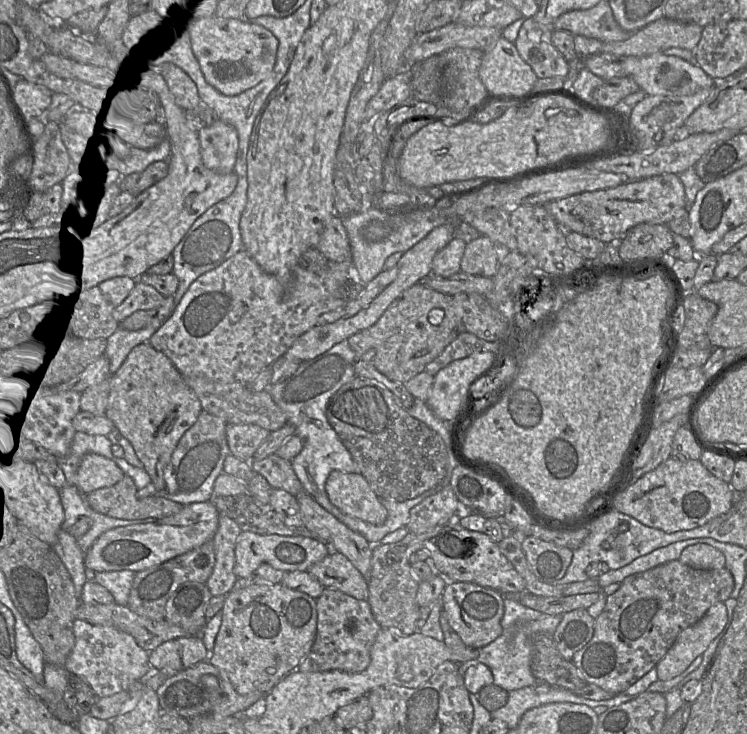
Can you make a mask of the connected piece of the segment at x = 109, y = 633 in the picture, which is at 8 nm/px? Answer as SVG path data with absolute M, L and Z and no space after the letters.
M81 619L74 620L73 632L75 645L64 668L71 675L84 678L99 698L129 690L133 683L152 672L149 652L142 649L130 634L111 626L92 625Z

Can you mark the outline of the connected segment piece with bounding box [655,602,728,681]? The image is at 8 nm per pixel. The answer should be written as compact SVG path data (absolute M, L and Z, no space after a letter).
M715 603L698 622L682 630L655 667L658 680L673 679L683 673L698 656L703 655L724 629L727 616L725 603Z

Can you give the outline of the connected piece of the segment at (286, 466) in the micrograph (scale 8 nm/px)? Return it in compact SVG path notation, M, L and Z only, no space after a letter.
M275 453L262 459L250 461L252 470L267 480L273 489L285 490L294 497L304 492L303 486L294 473L291 461Z

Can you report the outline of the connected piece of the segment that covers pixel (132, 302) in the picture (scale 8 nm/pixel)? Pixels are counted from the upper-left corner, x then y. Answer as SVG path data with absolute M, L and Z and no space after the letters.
M136 281L133 290L120 305L113 309L112 315L120 323L136 311L150 310L161 306L165 298L154 287Z

